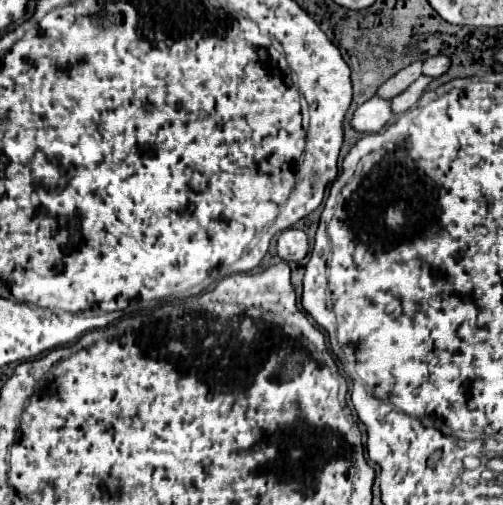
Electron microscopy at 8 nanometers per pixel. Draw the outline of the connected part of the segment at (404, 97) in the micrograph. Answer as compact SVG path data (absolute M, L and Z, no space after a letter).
M420 76L408 90L404 90L404 92L398 94L398 96L394 96L394 98L390 100L390 108L392 108L392 112L394 112L394 114L402 114L402 112L410 110L410 108L420 100L420 96L424 94L424 90L428 88L430 82L432 82L432 78Z

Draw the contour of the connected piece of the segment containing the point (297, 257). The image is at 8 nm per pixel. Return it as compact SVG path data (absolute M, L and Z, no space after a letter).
M284 230L278 238L278 256L286 262L300 262L308 248L308 236L302 230Z

